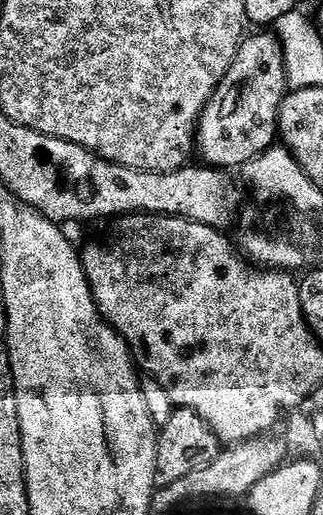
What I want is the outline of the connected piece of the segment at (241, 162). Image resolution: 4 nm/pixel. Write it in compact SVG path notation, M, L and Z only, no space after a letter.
M274 33L244 37L229 72L215 89L215 95L199 117L195 149L206 165L223 172L238 171L276 145L279 112L289 87L286 80L283 45Z

